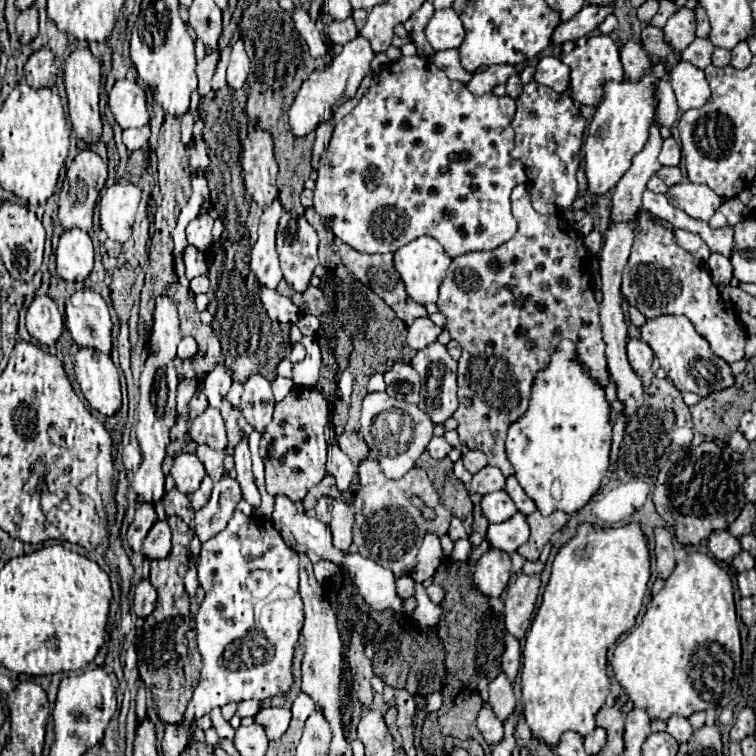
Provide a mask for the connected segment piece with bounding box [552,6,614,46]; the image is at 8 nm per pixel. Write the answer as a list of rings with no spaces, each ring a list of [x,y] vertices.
[[[584,6],[572,20],[556,26],[556,32],[552,34],[552,44],[562,46],[568,40],[578,40],[590,34],[612,12],[614,12],[614,6]]]

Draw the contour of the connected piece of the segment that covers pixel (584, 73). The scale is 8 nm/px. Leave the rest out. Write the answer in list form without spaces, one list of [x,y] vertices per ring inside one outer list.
[[[604,34],[590,36],[584,46],[576,46],[572,52],[564,54],[562,62],[568,64],[570,70],[572,70],[568,94],[578,104],[598,106],[600,100],[602,100],[602,96],[604,96],[604,90],[602,90],[604,84],[610,82],[610,80],[614,80],[614,82],[624,80],[624,68],[622,68],[622,62],[620,62],[618,46],[616,46],[616,42],[610,36],[604,36]]]

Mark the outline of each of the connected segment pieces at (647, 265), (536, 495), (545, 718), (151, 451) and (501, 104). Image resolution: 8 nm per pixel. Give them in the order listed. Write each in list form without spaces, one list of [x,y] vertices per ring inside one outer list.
[[[640,210],[640,224],[634,232],[634,244],[622,274],[620,292],[630,306],[634,306],[650,320],[664,314],[686,316],[696,332],[704,336],[710,342],[712,350],[728,364],[744,358],[746,330],[742,328],[736,310],[722,300],[716,284],[710,278],[706,262],[680,248],[672,230],[658,226],[652,220],[652,214],[648,214],[646,210]]]
[[[562,340],[556,352],[550,356],[548,366],[536,372],[528,410],[508,428],[506,456],[514,466],[514,474],[524,492],[536,502],[538,510],[544,516],[552,514],[554,510],[564,510],[566,514],[572,514],[580,510],[602,486],[602,480],[610,466],[610,444],[610,404],[606,400],[604,386],[598,380],[592,380],[584,364],[580,364],[580,358],[576,356],[576,344],[572,344],[570,340]]]
[[[640,522],[616,528],[580,524],[576,536],[558,548],[554,556],[552,574],[542,592],[542,604],[536,610],[522,650],[524,720],[532,734],[548,746],[554,746],[566,730],[588,736],[596,728],[594,716],[610,692],[610,678],[606,674],[608,646],[634,626],[650,580],[650,552],[646,546],[648,542]]]
[[[158,296],[154,306],[154,324],[150,328],[148,338],[148,358],[144,362],[144,370],[140,376],[140,400],[138,400],[138,426],[136,436],[142,448],[142,464],[134,474],[132,488],[144,502],[156,504],[164,496],[164,472],[162,460],[166,456],[168,446],[168,428],[176,420],[176,386],[178,386],[178,372],[174,366],[176,346],[182,340],[180,334],[180,316],[174,298]]]
[[[402,56],[398,62],[388,64],[380,72],[378,84],[372,86],[362,96],[358,106],[336,124],[330,144],[320,156],[318,180],[316,180],[316,188],[314,188],[314,210],[328,222],[328,226],[336,238],[350,244],[354,250],[366,252],[366,254],[396,252],[400,246],[416,240],[418,236],[436,238],[450,258],[456,258],[466,252],[476,252],[476,250],[494,250],[516,234],[516,220],[510,212],[510,192],[516,184],[526,182],[524,164],[510,156],[510,150],[514,148],[514,130],[512,130],[514,110],[516,110],[516,104],[510,96],[498,98],[492,92],[484,94],[484,96],[474,96],[472,92],[468,92],[468,88],[462,82],[448,80],[448,76],[440,68],[436,68],[436,64],[432,64],[430,58]]]

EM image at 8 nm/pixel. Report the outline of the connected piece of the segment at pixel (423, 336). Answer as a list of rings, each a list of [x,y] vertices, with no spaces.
[[[428,316],[424,318],[416,318],[410,326],[408,326],[408,346],[414,350],[422,350],[426,348],[430,342],[434,342],[438,338],[438,334],[442,332],[440,326],[436,326]]]

